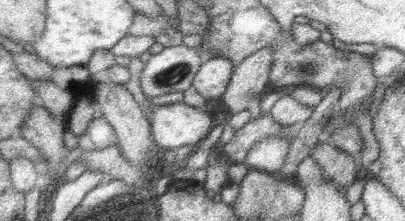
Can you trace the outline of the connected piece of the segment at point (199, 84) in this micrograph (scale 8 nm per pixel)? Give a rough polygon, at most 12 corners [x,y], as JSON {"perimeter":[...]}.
{"perimeter":[[210,58],[196,72],[192,88],[206,100],[220,98],[234,64]]}

